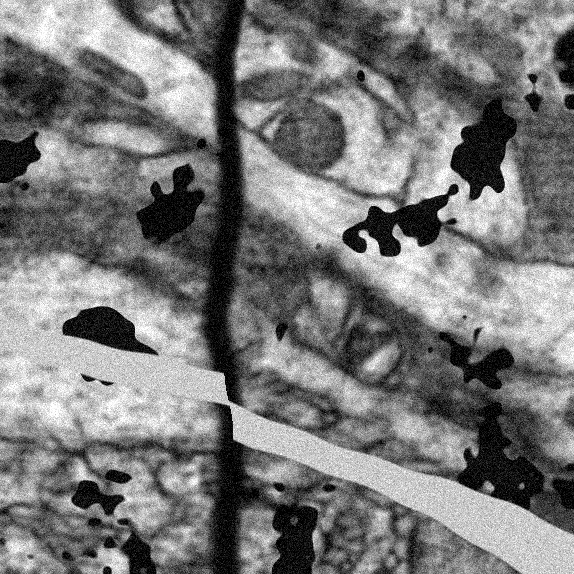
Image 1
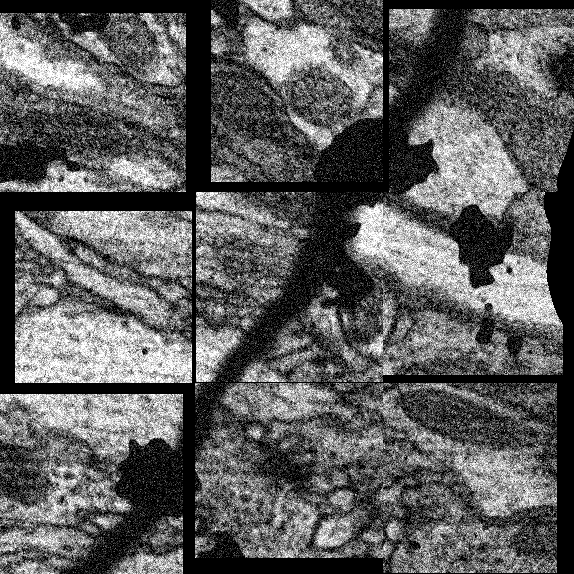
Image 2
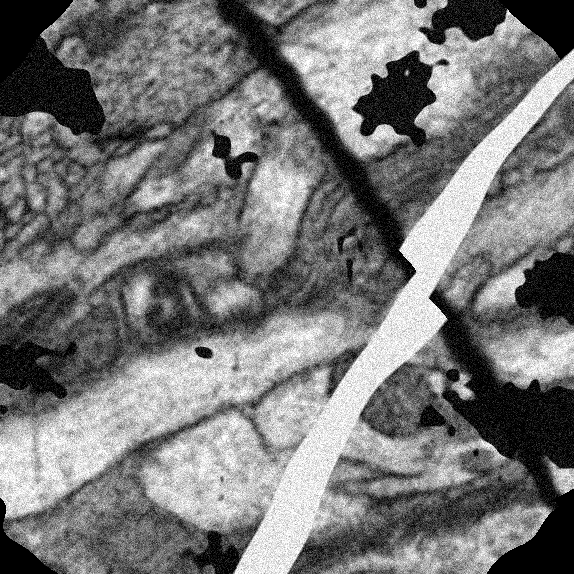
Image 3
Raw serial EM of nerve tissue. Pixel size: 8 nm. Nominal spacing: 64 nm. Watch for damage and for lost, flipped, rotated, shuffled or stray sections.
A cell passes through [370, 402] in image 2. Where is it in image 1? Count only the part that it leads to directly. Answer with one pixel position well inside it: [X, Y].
[360, 433]

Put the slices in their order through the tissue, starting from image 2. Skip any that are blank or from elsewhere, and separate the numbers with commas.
2, 3, 1

